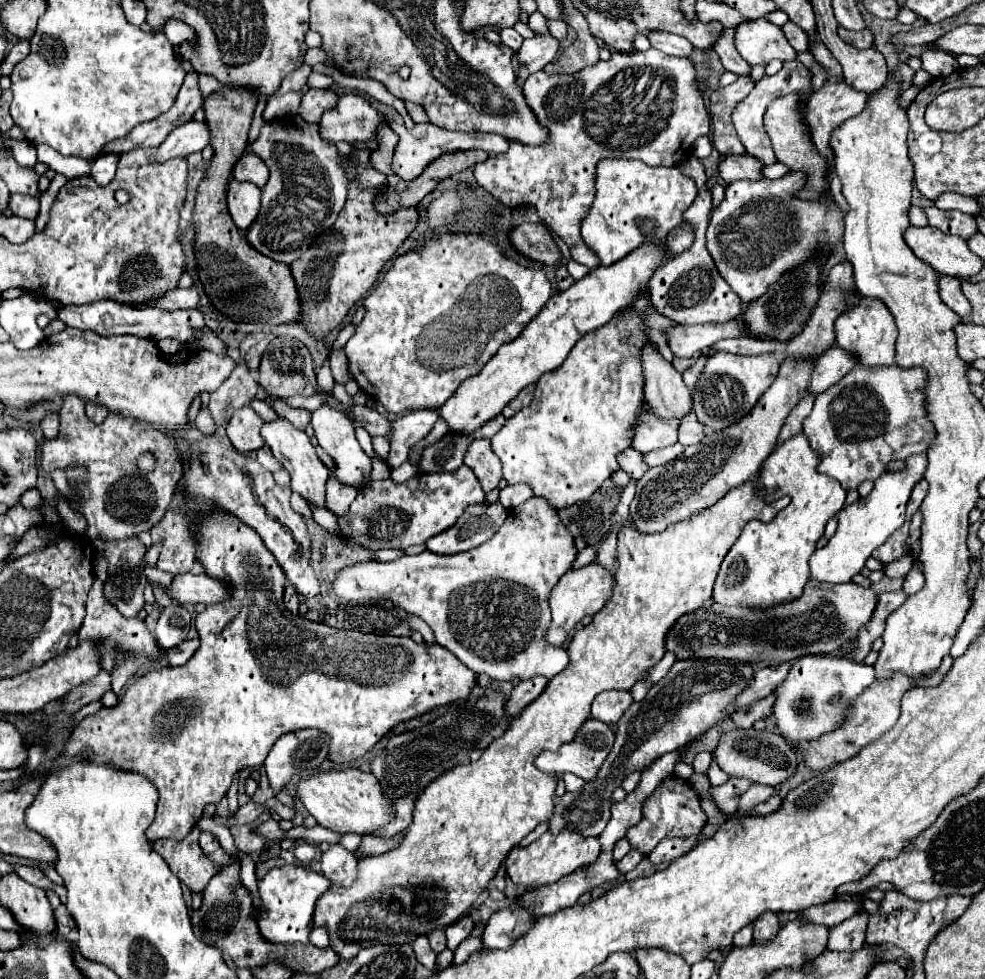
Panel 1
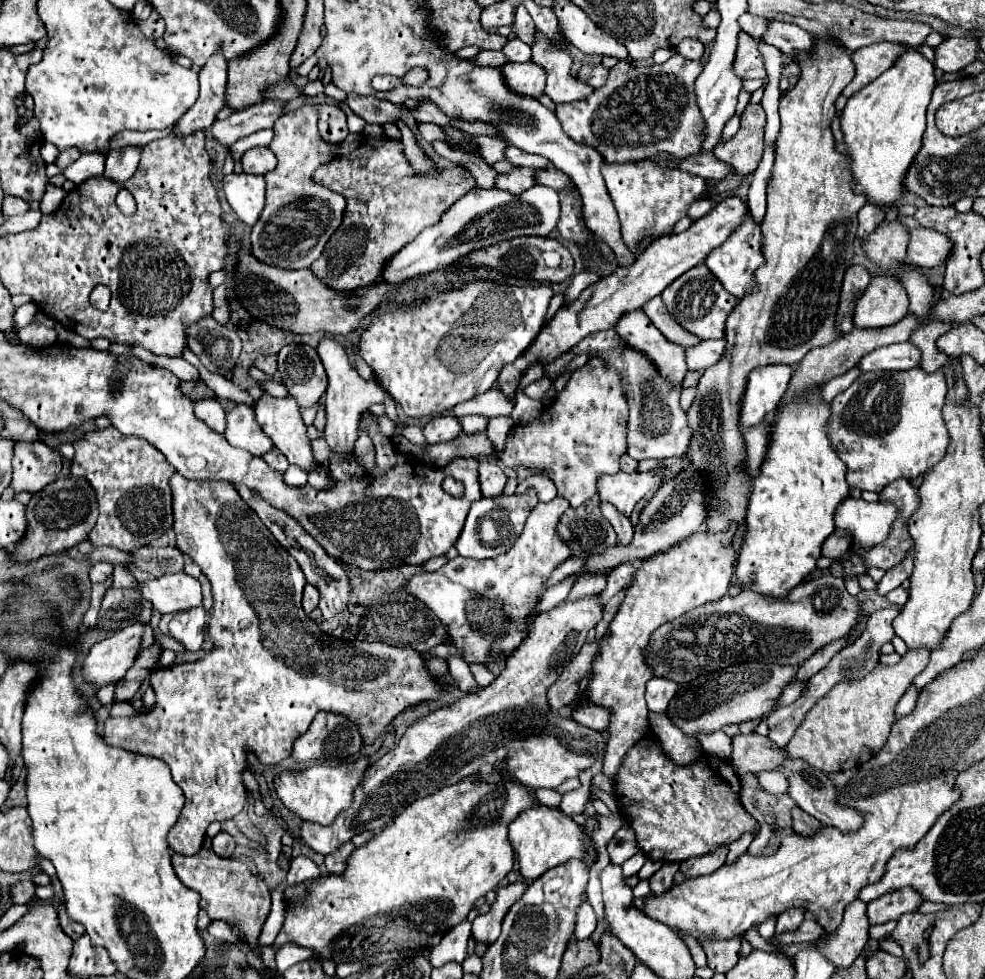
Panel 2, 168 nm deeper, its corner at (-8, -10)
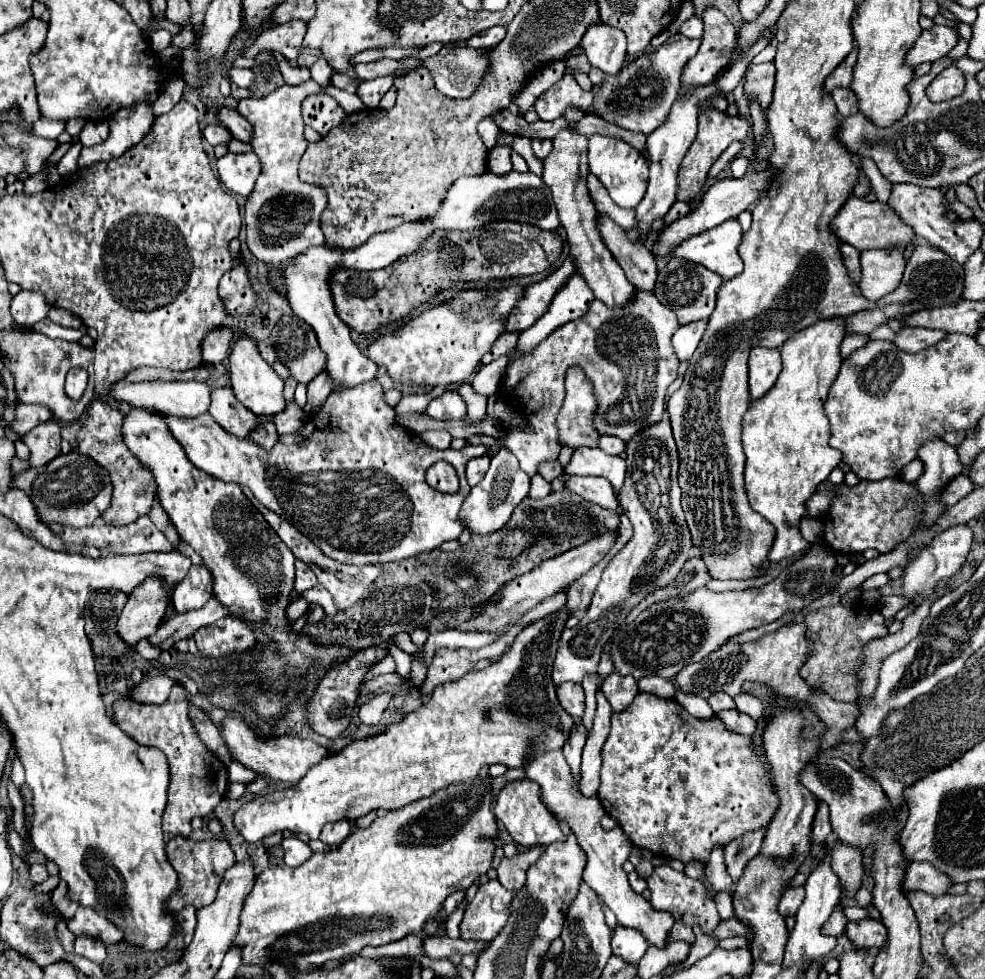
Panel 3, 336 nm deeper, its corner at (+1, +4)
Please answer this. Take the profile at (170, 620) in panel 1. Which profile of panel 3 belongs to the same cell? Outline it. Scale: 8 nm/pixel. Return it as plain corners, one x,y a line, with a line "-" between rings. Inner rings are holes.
192,565
188,575
182,579
182,585
178,585
172,593
172,605
176,613
188,613
204,607
214,593
212,585
212,575
206,565

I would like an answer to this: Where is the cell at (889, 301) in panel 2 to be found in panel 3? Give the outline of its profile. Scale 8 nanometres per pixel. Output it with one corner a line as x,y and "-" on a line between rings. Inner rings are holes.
866,249
860,253
860,261
862,279
858,285
866,299
878,301
900,285
906,267
902,249

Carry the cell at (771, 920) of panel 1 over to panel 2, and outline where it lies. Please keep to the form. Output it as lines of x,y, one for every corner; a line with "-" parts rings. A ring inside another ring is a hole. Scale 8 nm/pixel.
791,909
791,911
783,911
779,917
777,917
777,925
775,925
775,933
787,933
787,931
795,931
801,921
805,917
805,911
803,909

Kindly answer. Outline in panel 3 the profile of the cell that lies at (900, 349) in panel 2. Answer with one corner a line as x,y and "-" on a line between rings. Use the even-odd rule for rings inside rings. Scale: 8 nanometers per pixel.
904,327
898,331
898,337
894,343
908,353
918,353
938,341
942,341
948,333
942,333
942,329
922,329
922,327

